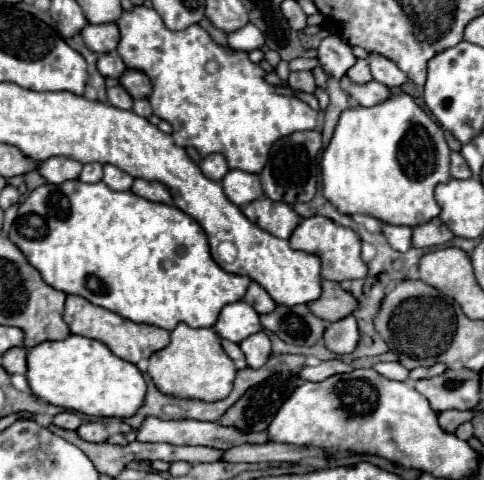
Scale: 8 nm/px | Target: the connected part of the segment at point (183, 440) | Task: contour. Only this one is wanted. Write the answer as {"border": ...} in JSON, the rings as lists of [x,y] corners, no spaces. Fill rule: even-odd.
{"border":[[[145,418],[143,426],[137,430],[139,442],[167,442],[175,446],[211,446],[219,450],[229,450],[241,444],[265,444],[269,442],[267,432],[243,432],[235,426],[221,426],[219,422],[199,422],[199,420],[159,420]]]}

